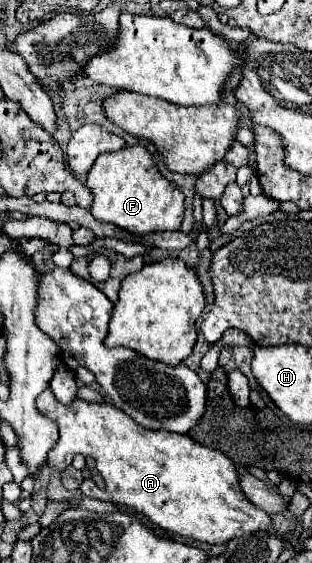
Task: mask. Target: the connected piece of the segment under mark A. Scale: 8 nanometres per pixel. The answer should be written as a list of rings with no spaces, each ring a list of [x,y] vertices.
[[[47,388],[39,400],[37,400],[39,412],[43,416],[57,422],[59,428],[59,440],[55,448],[51,448],[47,456],[47,464],[53,470],[65,470],[75,454],[91,456],[97,464],[99,474],[105,480],[105,486],[99,488],[93,480],[85,480],[81,492],[87,498],[107,500],[113,504],[123,504],[141,516],[149,518],[155,526],[183,536],[187,540],[199,540],[207,544],[227,544],[231,538],[239,538],[243,534],[251,534],[257,530],[269,532],[273,528],[271,516],[263,510],[255,508],[247,496],[243,494],[239,486],[239,470],[233,460],[229,460],[223,452],[211,450],[195,440],[191,440],[187,434],[173,434],[167,430],[147,430],[141,424],[137,424],[133,418],[129,418],[123,410],[111,406],[111,404],[93,404],[85,402],[81,398],[73,400],[69,406],[63,406],[55,400],[53,392]]]

